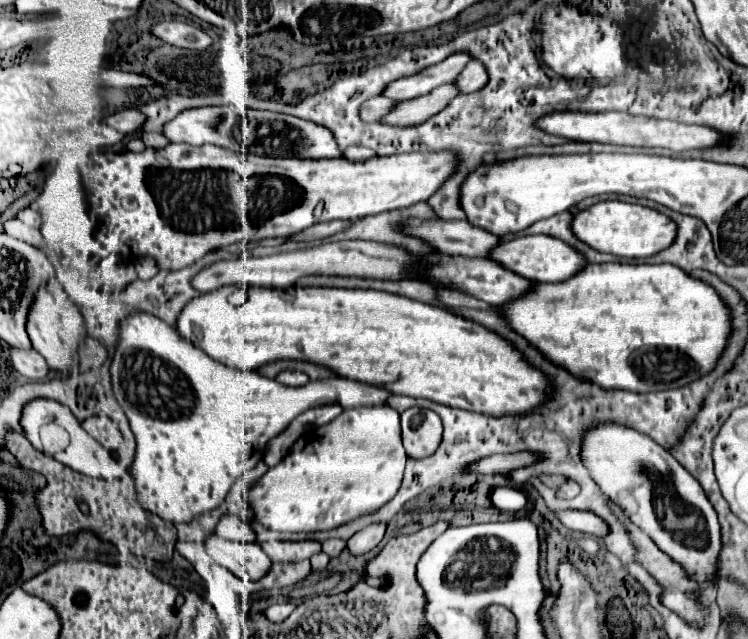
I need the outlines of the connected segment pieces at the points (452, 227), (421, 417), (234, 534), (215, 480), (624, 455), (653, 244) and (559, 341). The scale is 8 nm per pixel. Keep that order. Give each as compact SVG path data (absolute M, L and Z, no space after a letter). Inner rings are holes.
M406 220L408 234L418 236L436 252L468 258L490 258L492 246L500 244L498 236L468 224L468 220Z
M408 408L402 412L402 440L410 458L426 458L442 440L442 422L436 412Z
M224 514L216 526L216 532L228 540L236 540L236 542L254 542L256 540L256 532L252 528L252 524L248 524L246 520L242 520L238 514Z
M144 312L130 316L120 328L120 342L112 358L112 390L130 420L130 428L138 444L132 464L132 478L136 486L134 500L142 508L156 512L160 518L170 522L188 522L194 516L216 508L226 498L234 480L260 462L256 454L264 452L266 444L298 414L322 404L340 404L342 408L376 406L386 404L388 394L392 396L386 388L368 386L340 376L290 388L264 378L258 372L228 368L206 356L206 352L200 352L192 344L184 342L176 334L174 326L168 326L156 316Z
M602 424L584 436L582 462L590 476L618 504L624 514L642 528L656 546L684 564L684 572L700 584L712 580L716 556L720 556L720 522L704 490L680 462L652 438L618 424Z
M608 200L598 202L574 216L572 222L574 234L586 242L588 246L596 248L598 252L610 252L614 256L622 258L650 258L656 252L662 252L676 240L676 222L672 222L668 216L664 216L658 210L640 206L640 204L628 204L620 200Z
M616 262L588 264L586 270L578 272L572 280L564 280L560 284L536 284L526 296L508 302L508 306L502 306L502 310L510 326L518 334L528 338L530 344L534 344L548 360L554 360L554 364L560 364L562 368L568 368L568 372L572 372L574 376L588 382L596 382L602 388L620 388L630 392L658 392L658 390L672 390L672 388L682 388L684 384L692 384L692 380L698 380L700 376L706 376L716 368L716 362L720 360L732 336L730 306L718 296L718 292L710 284L688 276L682 268L676 268L674 264L616 264Z

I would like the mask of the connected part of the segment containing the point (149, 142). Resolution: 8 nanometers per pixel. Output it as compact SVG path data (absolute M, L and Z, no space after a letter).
M142 132L142 140L146 146L150 148L164 148L170 144L170 140L162 134L156 134L156 132Z

